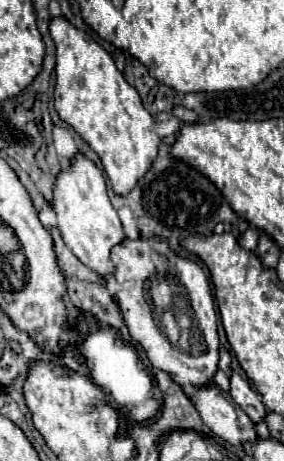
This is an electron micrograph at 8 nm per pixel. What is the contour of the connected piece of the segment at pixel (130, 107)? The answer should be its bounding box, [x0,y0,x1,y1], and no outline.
[49,17,183,195]

